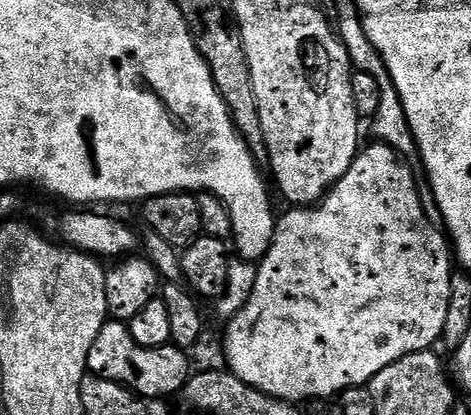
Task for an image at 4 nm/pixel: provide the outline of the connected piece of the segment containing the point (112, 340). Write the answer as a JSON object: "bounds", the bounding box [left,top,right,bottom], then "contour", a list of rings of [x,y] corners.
{"bounds":[87,321,193,399],"contour":[[[118,321],[104,323],[93,349],[89,349],[87,370],[92,375],[100,375],[114,383],[120,383],[134,391],[140,399],[163,399],[166,395],[178,396],[183,386],[193,374],[191,363],[187,360],[188,352],[182,347],[168,345],[165,347],[142,347],[133,341],[130,326]]]}

